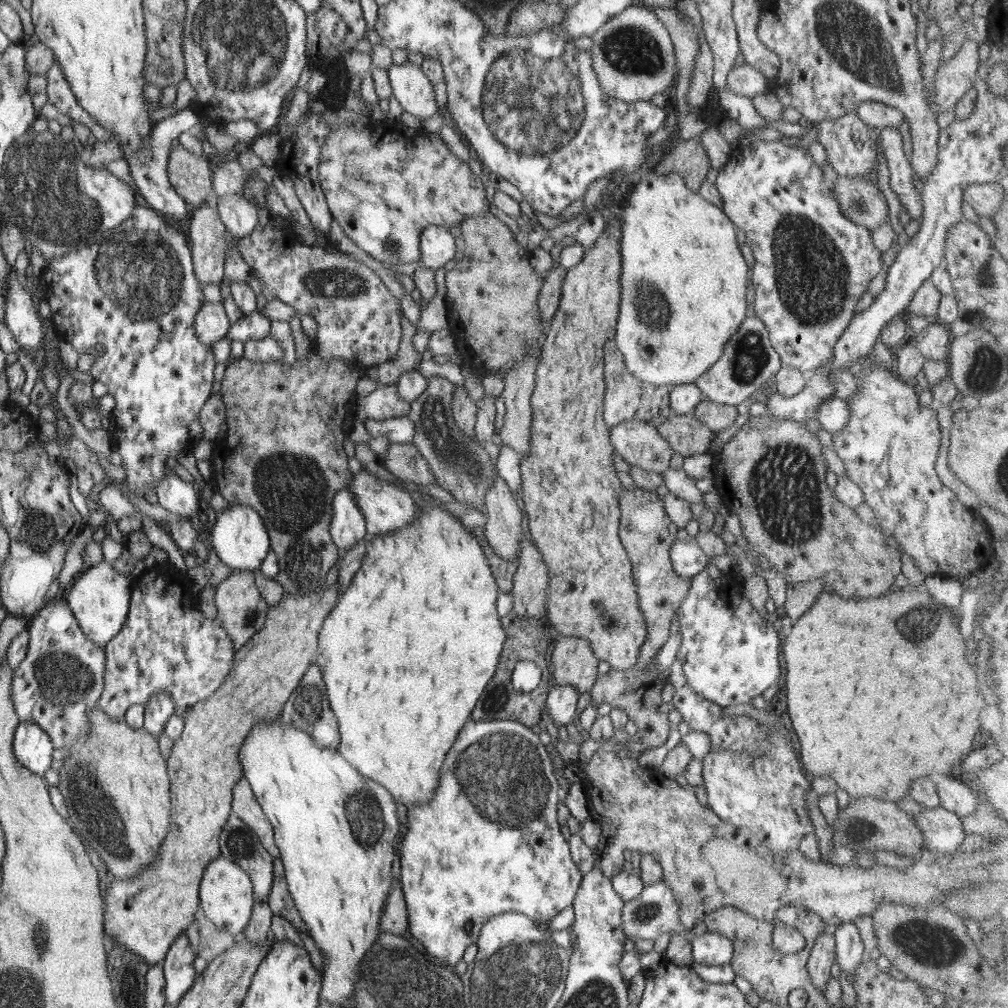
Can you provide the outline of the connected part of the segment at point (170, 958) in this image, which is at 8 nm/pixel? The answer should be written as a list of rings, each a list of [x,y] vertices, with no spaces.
[[[184,932],[170,945],[162,968],[166,979],[165,993],[168,1004],[177,1005],[185,992],[190,990],[198,973],[192,967],[197,954],[190,947],[188,934]]]

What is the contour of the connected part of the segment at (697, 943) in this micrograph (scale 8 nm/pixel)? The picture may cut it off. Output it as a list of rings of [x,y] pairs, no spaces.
[[[702,929],[692,939],[692,954],[694,962],[716,966],[729,964],[733,957],[732,941],[715,931]]]

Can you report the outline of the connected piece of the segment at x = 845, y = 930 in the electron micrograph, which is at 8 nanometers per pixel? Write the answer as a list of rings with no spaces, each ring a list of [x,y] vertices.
[[[845,922],[831,929],[835,940],[835,961],[841,970],[851,976],[860,966],[864,956],[864,944],[854,923]]]

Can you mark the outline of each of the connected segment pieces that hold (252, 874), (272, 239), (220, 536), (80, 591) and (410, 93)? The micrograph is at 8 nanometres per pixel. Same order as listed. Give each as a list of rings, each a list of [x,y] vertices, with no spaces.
[[[231,813],[220,833],[221,856],[235,862],[247,873],[253,884],[253,897],[255,901],[267,902],[273,885],[273,856],[263,847],[258,835],[245,822],[242,822],[237,814]]]
[[[272,224],[256,225],[254,232],[239,240],[236,250],[240,257],[250,266],[255,276],[260,278],[276,294],[276,299],[286,302],[296,310],[300,318],[310,316],[316,320],[317,332],[314,337],[314,351],[324,362],[334,358],[346,360],[349,364],[364,364],[374,366],[390,360],[398,352],[402,336],[401,317],[402,305],[384,285],[379,275],[374,273],[362,262],[356,262],[350,256],[344,259],[332,250],[322,250],[313,246],[304,246],[301,242],[287,243],[286,229],[272,228]]]
[[[228,505],[217,513],[216,523],[212,527],[210,542],[220,560],[240,571],[255,571],[262,564],[271,549],[269,534],[260,513],[248,505]]]
[[[106,561],[83,569],[61,595],[73,610],[84,633],[97,646],[106,647],[128,620],[130,606],[130,580]]]
[[[407,61],[402,65],[393,64],[389,68],[388,73],[392,94],[398,100],[403,110],[410,112],[412,116],[416,116],[416,118],[421,120],[422,118],[430,118],[431,116],[443,113],[443,109],[436,102],[434,87],[430,79],[422,72],[421,67],[417,67]]]

